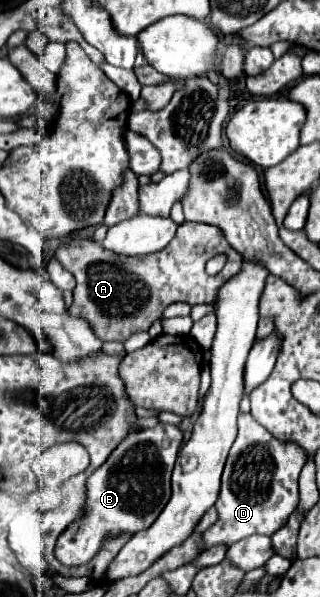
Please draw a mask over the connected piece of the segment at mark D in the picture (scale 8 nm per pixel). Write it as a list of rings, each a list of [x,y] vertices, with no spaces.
[[[238,413],[238,437],[230,449],[216,501],[218,521],[202,535],[206,547],[218,543],[232,545],[248,535],[272,535],[282,529],[298,505],[298,475],[298,445],[280,445],[250,413]]]

